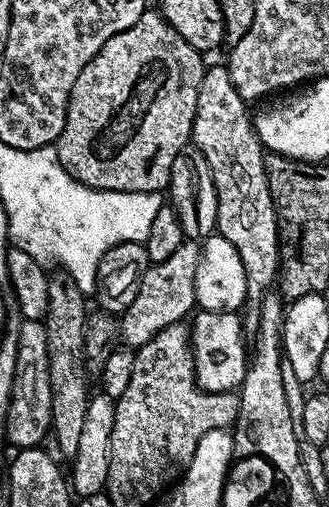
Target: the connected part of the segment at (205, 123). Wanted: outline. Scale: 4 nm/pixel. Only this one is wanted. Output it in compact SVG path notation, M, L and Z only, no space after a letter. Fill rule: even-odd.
M206 66L205 76L199 87L199 101L197 113L193 122L192 142L207 157L208 164L213 170L213 180L219 201L217 214L216 234L227 237L231 245L239 253L243 267L247 273L247 302L243 308L243 322L246 332L256 333L259 329L259 315L261 313L261 300L270 294L269 287L278 280L281 270L281 245L277 230L277 209L273 194L269 191L269 182L265 172L266 150L261 146L261 139L253 127L253 115L248 111L247 101L231 81L228 66Z

